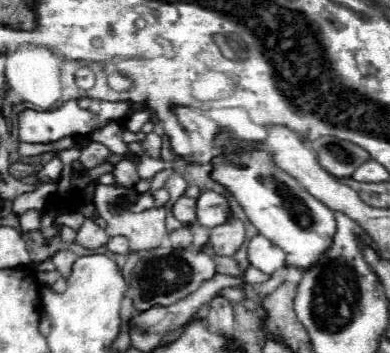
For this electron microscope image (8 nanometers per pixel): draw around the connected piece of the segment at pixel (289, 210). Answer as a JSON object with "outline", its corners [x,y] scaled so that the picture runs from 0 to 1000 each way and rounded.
{"outline":[[[567,365],[556,399],[572,433],[541,450],[541,507],[582,535],[623,586],[633,620],[659,654],[736,717],[741,756],[787,762],[844,700],[859,660],[859,603],[782,541],[756,501],[741,501],[700,456],[700,433],[654,399],[618,399],[582,365]]]}

